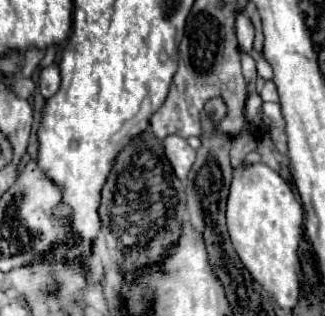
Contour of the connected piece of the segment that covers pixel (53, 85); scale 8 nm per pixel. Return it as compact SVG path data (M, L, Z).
M50 65L46 69L42 69L40 75L40 93L44 99L50 99L60 87L60 71L56 65Z

